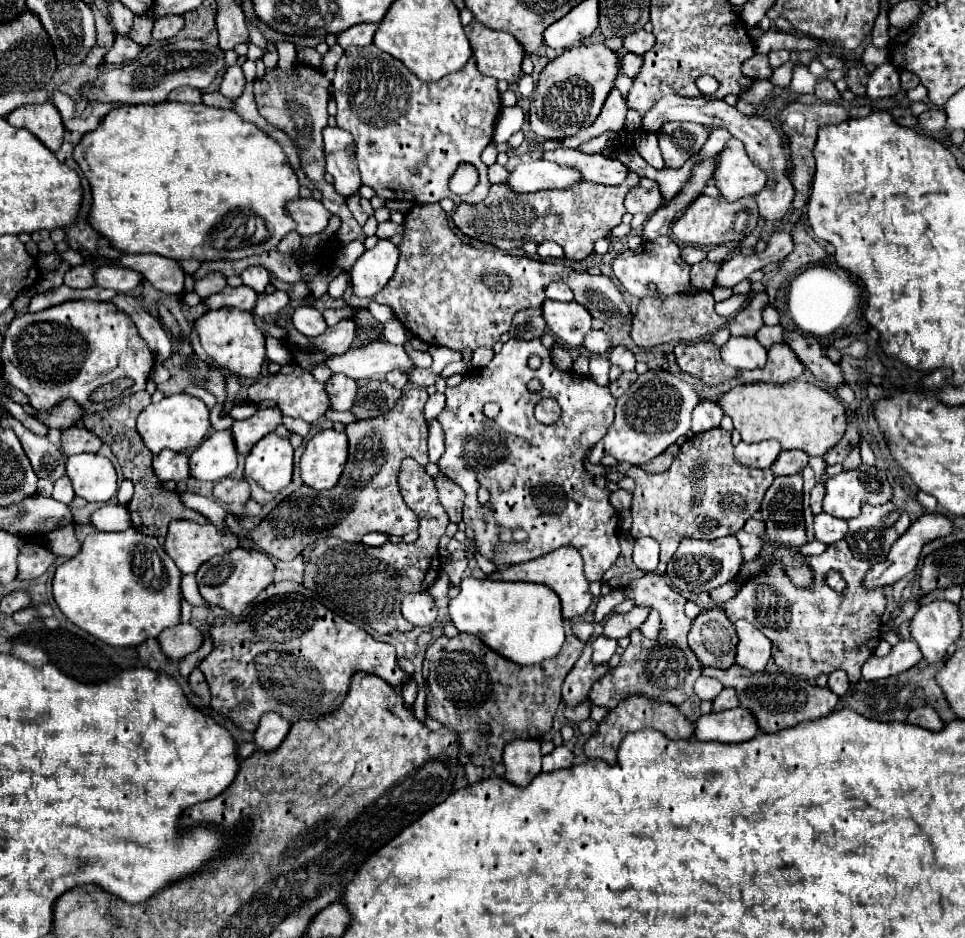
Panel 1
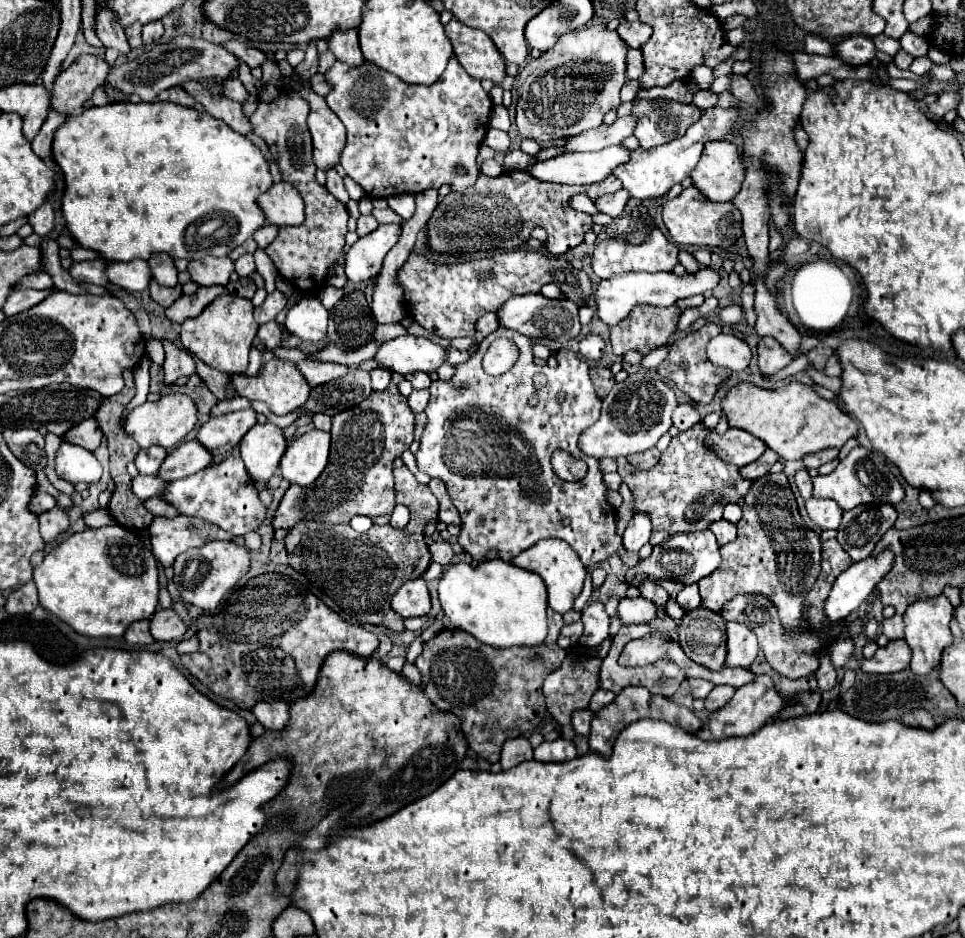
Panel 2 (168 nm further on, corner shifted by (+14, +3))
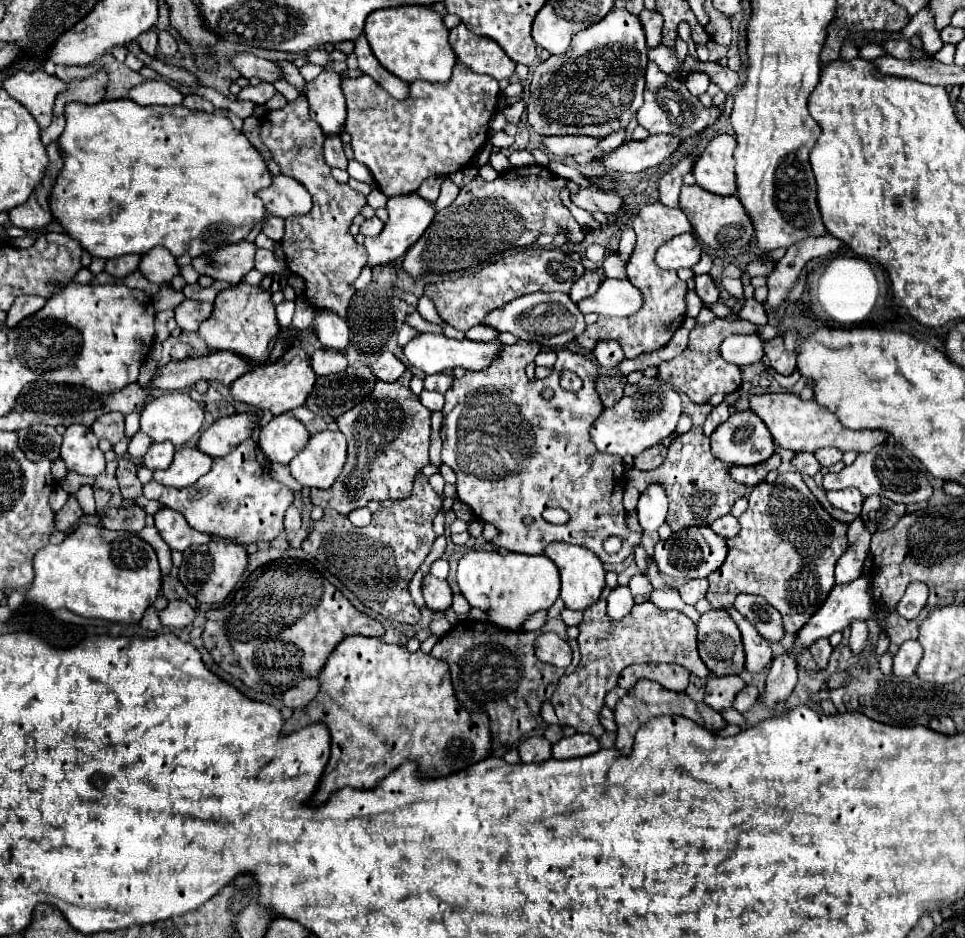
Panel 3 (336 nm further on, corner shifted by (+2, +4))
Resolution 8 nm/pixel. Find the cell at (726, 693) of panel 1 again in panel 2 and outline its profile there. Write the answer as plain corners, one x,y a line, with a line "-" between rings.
714,686
714,690
706,696
704,706
708,712
716,712
718,708
722,708
734,694
736,690
732,686

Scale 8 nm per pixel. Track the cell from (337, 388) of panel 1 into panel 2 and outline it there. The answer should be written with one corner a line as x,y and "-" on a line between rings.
302,360
298,362
298,370
308,380
312,388
328,384
340,376
346,376
348,368
342,364
330,364
330,362
316,362
316,360

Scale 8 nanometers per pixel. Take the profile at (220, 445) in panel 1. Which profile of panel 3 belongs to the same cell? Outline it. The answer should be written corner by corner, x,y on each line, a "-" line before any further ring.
178,449
174,461
164,471
154,471
154,481
168,487
188,487
196,483
212,467
212,457
198,449

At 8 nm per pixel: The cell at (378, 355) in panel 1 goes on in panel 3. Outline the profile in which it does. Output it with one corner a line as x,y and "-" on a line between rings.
422,333
404,347
404,355
408,357
408,361
414,367
422,369
426,375
432,375
432,373
442,373
446,369
454,369
454,367
482,371
482,367
488,367
502,353
502,349
504,349
504,345
496,339
490,343
480,343
480,341
470,341
470,339
458,341
458,339
448,339
446,335

